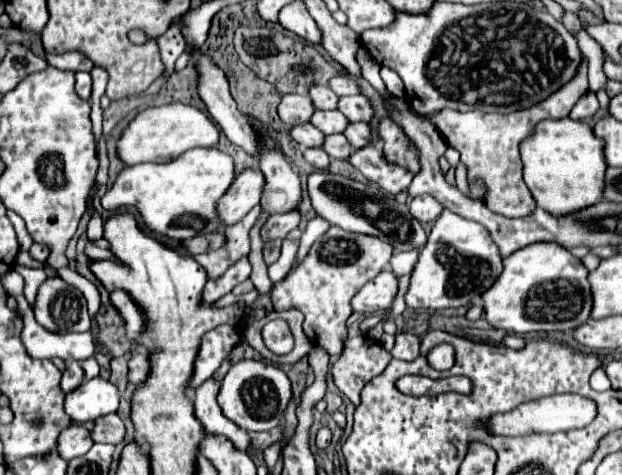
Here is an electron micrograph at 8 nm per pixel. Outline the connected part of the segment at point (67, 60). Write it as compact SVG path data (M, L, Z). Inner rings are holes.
M44 50L44 56L46 56L46 62L60 68L60 70L86 70L90 72L92 70L92 62L90 58L86 58L86 54L78 54L78 50L68 50L68 52L62 52L62 54L50 54Z

